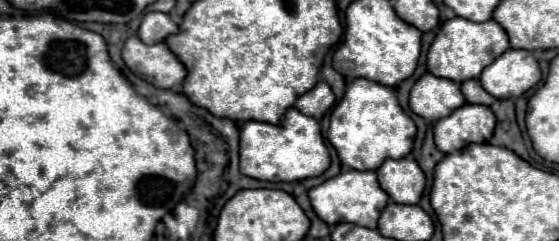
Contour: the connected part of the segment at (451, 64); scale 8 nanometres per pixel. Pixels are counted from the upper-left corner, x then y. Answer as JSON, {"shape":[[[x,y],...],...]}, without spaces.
{"shape":[[[452,18],[440,26],[428,50],[428,72],[438,78],[448,78],[454,82],[472,80],[478,78],[482,70],[488,64],[492,64],[498,56],[502,56],[508,48],[510,48],[508,36],[500,24],[494,24],[494,20],[476,24],[466,18]]]}

